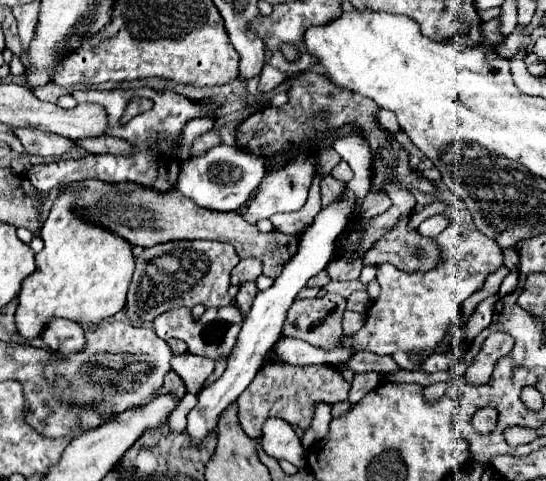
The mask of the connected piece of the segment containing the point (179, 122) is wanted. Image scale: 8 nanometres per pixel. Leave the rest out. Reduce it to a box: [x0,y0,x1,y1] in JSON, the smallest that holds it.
[27,90,209,192]

